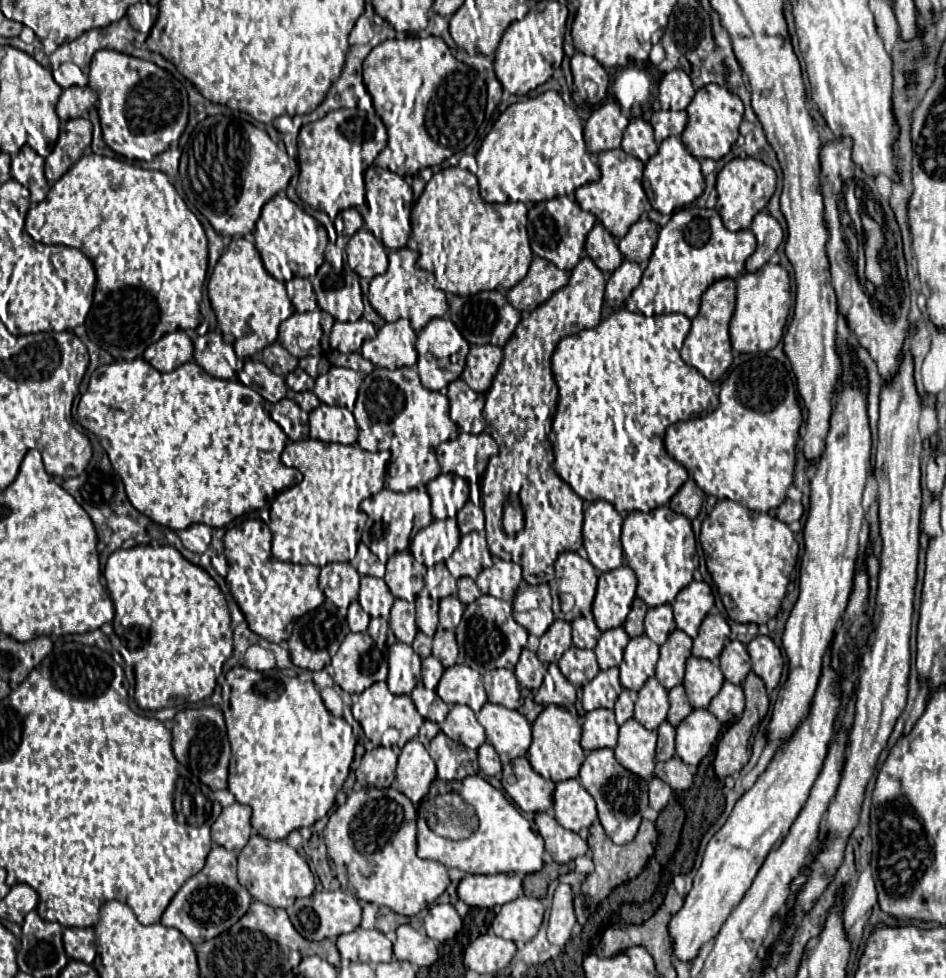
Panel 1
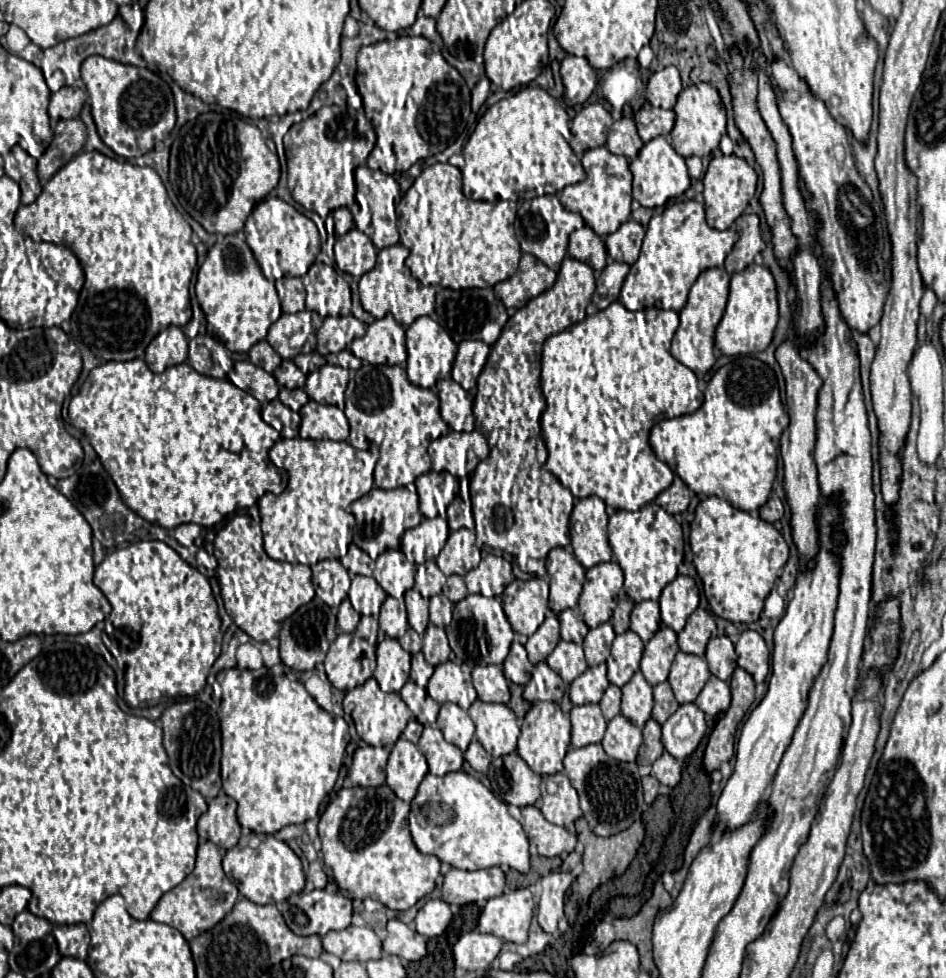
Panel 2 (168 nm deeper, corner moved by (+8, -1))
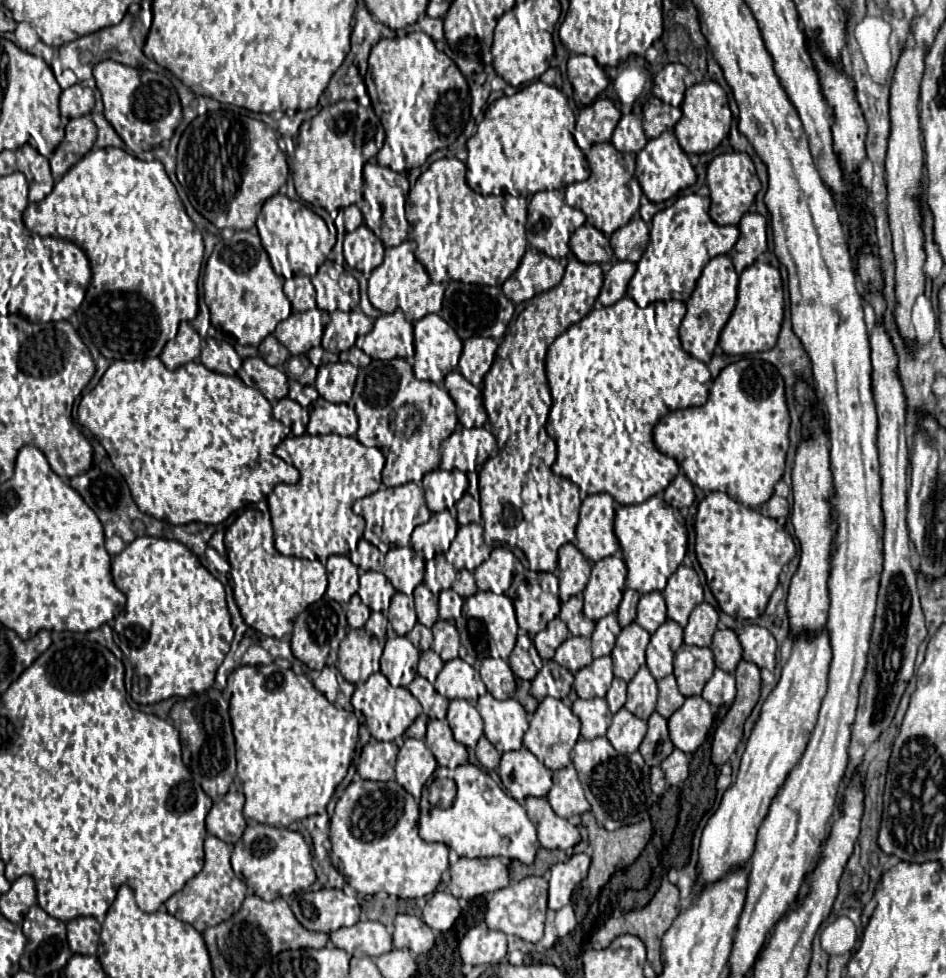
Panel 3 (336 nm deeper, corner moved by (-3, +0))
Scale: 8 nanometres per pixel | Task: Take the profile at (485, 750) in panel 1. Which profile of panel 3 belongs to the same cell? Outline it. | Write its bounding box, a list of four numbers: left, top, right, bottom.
[475,736,501,770]

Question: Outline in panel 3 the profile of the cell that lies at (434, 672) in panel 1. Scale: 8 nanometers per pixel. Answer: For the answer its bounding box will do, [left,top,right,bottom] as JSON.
[419,650,443,682]

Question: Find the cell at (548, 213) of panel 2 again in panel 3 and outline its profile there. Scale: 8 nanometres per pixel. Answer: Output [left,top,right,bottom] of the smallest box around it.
[527,190,585,260]

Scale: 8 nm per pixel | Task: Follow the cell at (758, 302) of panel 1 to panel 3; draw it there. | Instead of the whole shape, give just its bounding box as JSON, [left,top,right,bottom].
[719,262,783,356]

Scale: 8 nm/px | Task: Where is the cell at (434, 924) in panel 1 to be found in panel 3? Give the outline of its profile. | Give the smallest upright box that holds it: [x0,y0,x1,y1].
[423,890,461,932]

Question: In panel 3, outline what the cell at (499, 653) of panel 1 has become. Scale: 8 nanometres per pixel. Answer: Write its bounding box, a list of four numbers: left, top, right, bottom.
[457,592,519,660]

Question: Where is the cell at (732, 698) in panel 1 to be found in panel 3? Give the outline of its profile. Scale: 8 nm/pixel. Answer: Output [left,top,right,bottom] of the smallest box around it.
[701,670,737,708]

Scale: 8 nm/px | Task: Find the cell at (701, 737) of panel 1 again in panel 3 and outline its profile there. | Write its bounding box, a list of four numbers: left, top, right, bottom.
[669,696,713,754]

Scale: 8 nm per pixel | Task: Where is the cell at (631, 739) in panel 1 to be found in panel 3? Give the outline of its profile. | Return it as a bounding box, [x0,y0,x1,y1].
[607,708,647,754]

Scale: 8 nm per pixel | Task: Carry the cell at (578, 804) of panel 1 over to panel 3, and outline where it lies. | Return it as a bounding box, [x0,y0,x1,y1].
[547,764,591,818]

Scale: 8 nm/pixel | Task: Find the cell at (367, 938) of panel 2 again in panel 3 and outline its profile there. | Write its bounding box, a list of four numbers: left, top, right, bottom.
[331,922,393,956]

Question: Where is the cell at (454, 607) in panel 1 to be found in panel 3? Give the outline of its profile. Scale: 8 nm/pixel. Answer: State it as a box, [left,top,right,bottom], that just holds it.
[439,590,463,620]

